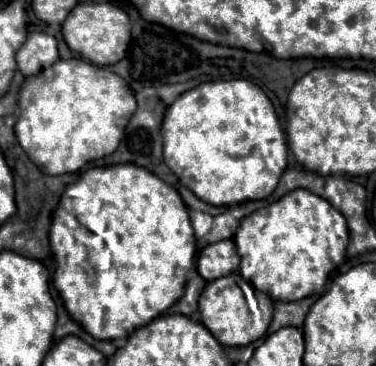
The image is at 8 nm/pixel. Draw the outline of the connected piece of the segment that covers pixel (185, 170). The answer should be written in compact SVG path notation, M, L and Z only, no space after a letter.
M249 80L207 82L183 92L167 108L161 132L171 172L199 200L213 206L267 198L287 166L287 140L273 104Z

